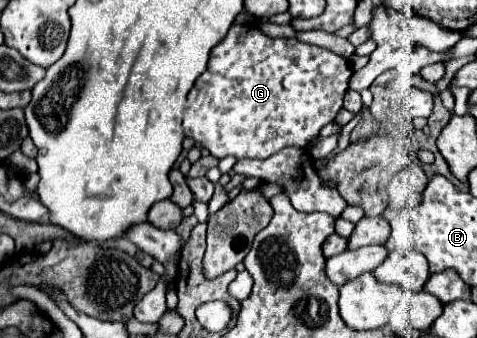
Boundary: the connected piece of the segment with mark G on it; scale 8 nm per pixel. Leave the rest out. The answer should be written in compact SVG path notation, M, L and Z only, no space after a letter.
M234 23L226 39L210 53L208 69L198 77L188 93L184 115L184 133L206 147L212 157L222 159L234 155L238 159L266 159L282 147L308 147L318 137L320 129L334 121L342 109L344 95L350 87L352 69L348 59L330 49L302 43L298 39L276 39L262 33L254 25Z

